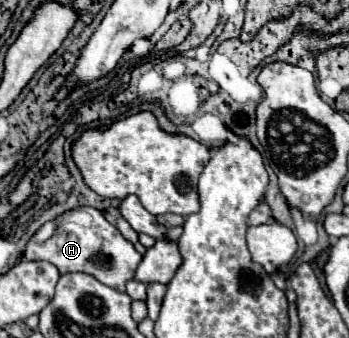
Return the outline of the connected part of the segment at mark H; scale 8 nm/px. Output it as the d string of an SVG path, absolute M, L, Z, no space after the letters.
M76 207L70 211L64 211L56 219L44 223L28 241L24 259L30 261L50 261L58 267L58 271L74 273L82 271L88 275L94 275L100 283L124 291L126 281L134 277L138 263L142 261L142 255L134 249L130 241L126 241L118 229L106 221L104 213L94 207Z

